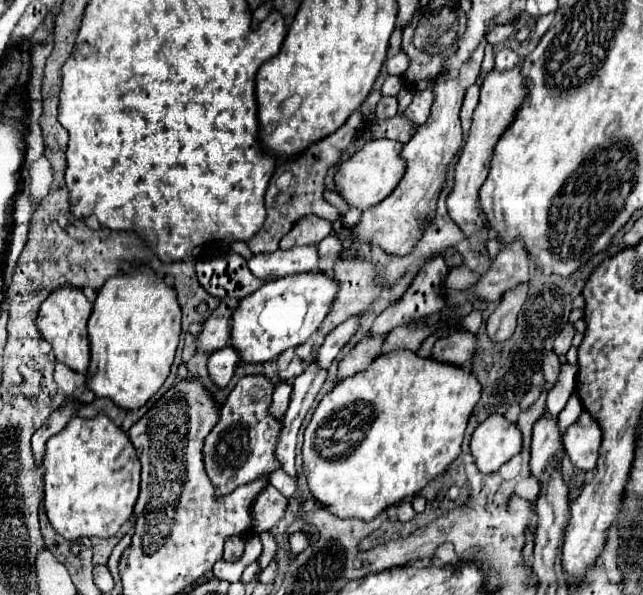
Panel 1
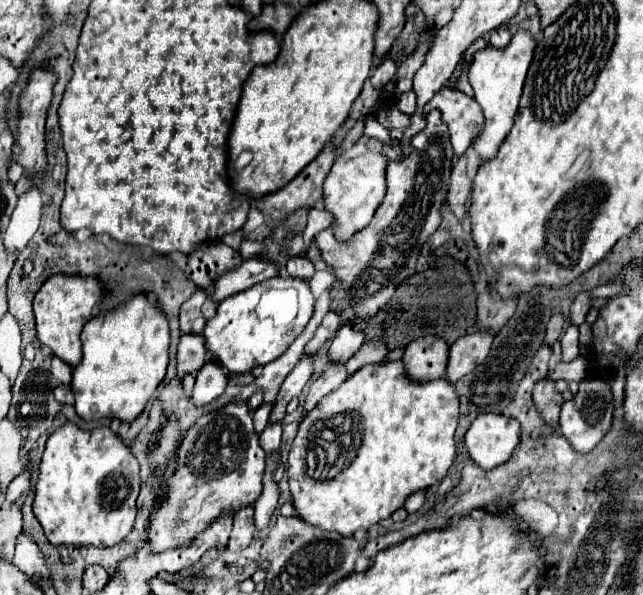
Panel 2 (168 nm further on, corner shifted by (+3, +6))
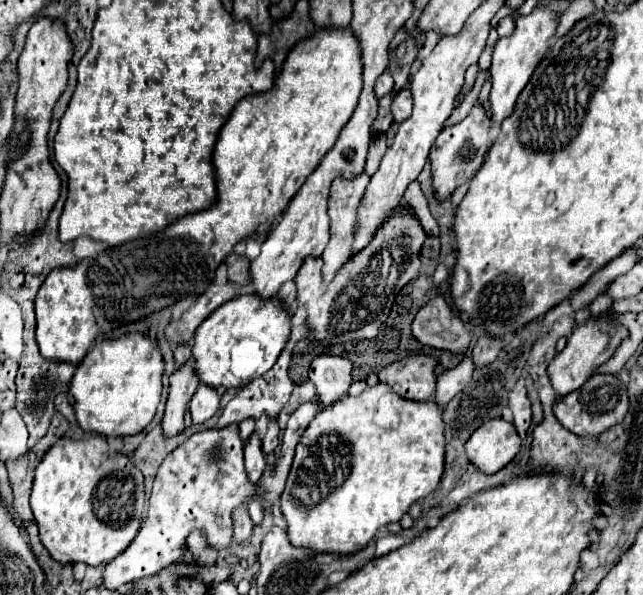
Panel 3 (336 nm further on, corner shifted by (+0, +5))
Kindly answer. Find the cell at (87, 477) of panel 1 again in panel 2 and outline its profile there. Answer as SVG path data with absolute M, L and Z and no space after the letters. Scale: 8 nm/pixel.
M66 422L48 436L36 480L34 514L52 546L116 546L134 528L140 464L110 428L92 432Z

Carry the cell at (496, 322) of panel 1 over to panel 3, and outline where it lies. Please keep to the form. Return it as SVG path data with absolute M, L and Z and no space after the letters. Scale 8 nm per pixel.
M467 355L459 365L455 365L453 369L447 369L439 375L437 379L437 389L435 389L435 401L445 407L469 381L471 375L475 371L475 363L473 357Z

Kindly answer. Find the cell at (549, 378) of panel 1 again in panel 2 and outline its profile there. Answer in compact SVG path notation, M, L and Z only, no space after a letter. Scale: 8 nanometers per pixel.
M554 314L554 316L550 318L550 322L548 322L548 332L546 332L546 342L548 342L548 346L552 346L552 344L560 338L564 322L566 322L566 316L564 316L564 314Z

